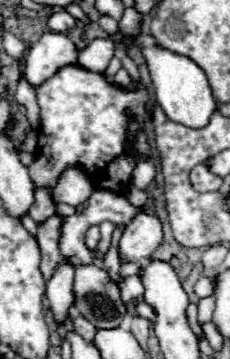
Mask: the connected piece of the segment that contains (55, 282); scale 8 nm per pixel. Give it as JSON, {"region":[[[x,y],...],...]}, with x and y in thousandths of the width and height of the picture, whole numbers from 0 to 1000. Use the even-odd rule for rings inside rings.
{"region":[[[287,727],[243,744],[243,760],[200,788],[200,838],[243,900],[278,900],[296,861],[322,850],[322,744]]]}

